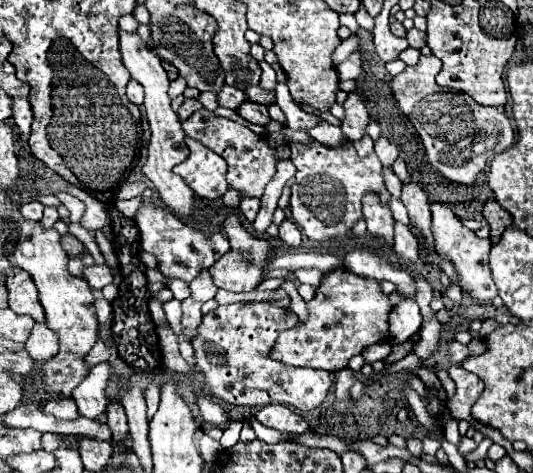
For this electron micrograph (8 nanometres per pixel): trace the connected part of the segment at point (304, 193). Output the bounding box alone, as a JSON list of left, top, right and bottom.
[290,138,384,242]

